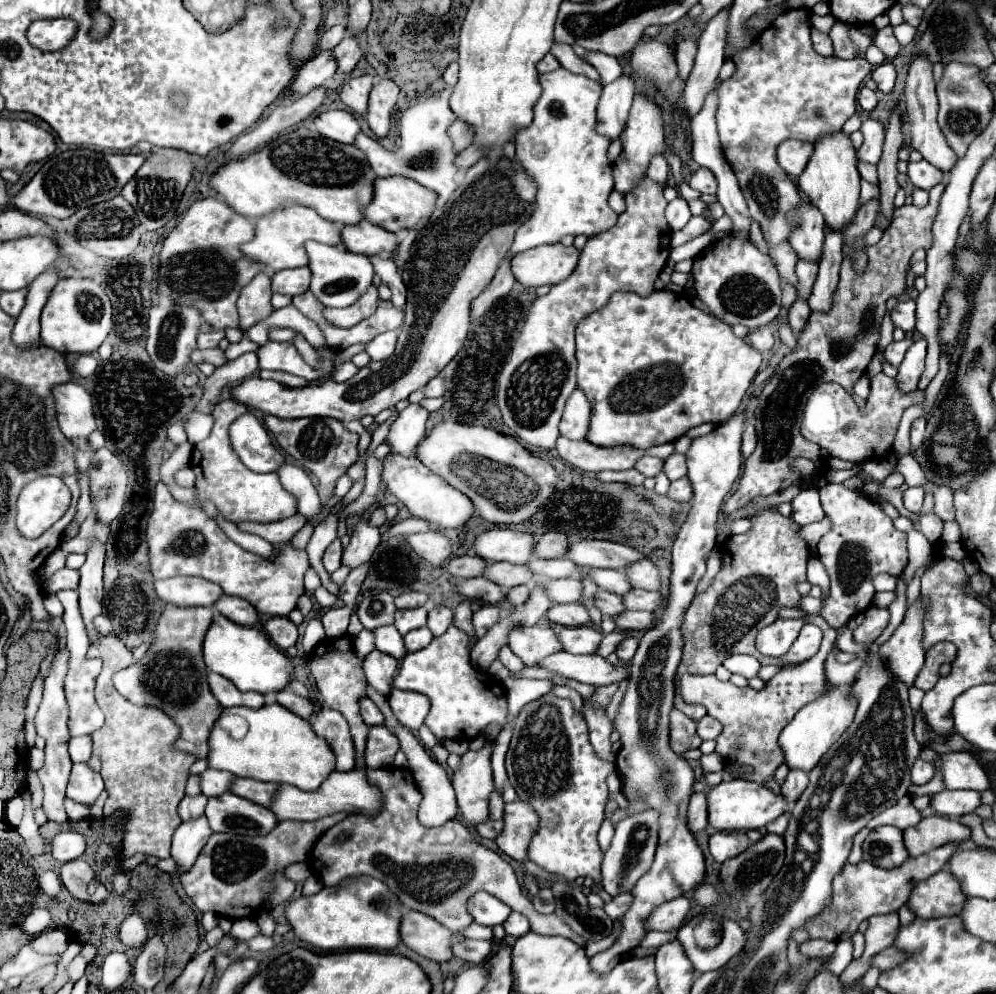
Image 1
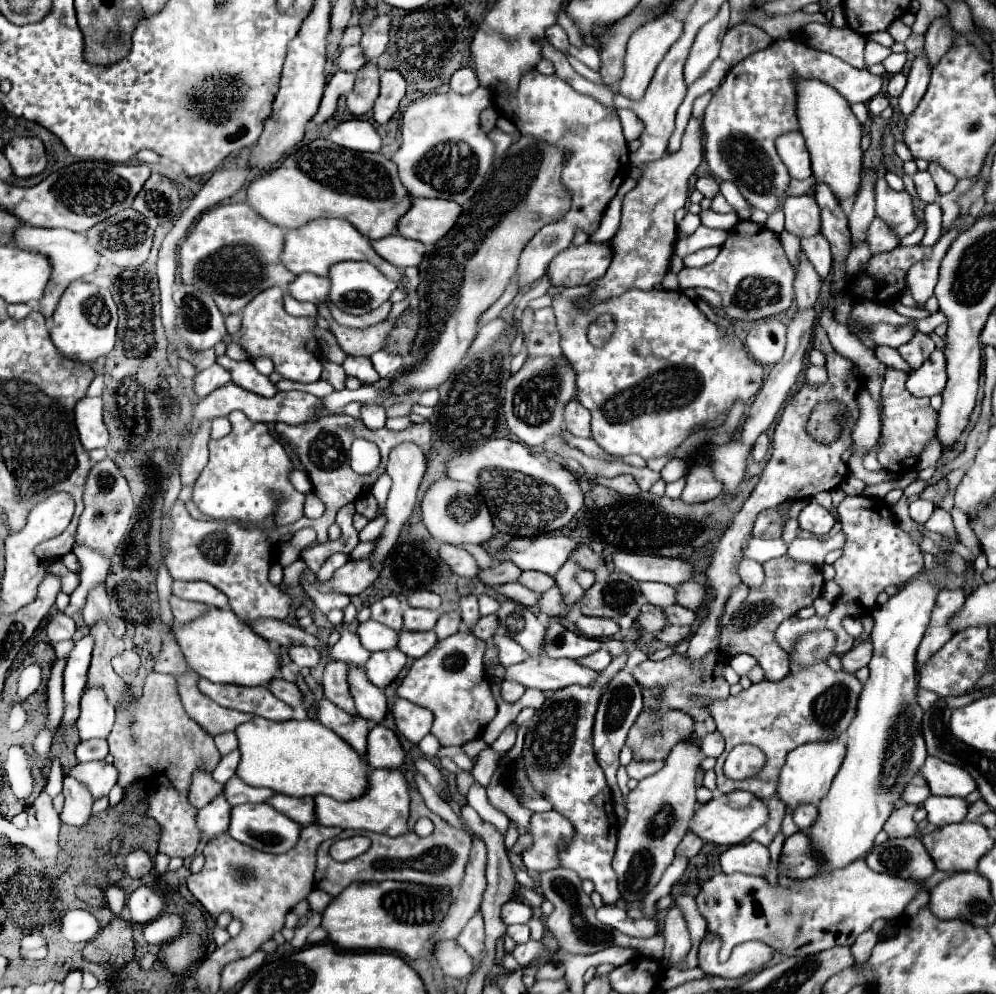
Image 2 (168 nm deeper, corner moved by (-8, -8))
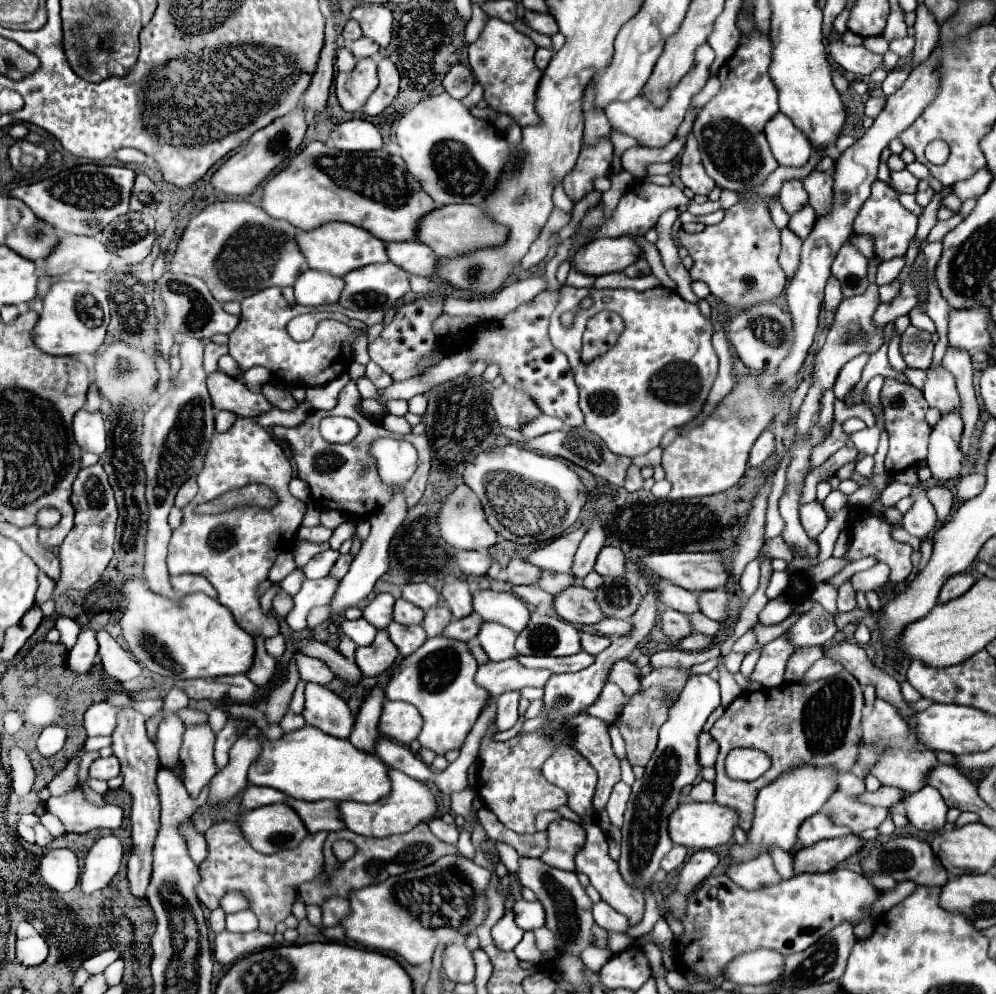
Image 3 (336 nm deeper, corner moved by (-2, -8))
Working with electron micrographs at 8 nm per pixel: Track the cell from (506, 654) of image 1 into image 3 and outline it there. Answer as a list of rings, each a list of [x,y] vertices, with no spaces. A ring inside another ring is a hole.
[[[485,621],[479,629],[477,641],[491,661],[505,661],[519,655],[515,651],[515,633],[499,623]]]

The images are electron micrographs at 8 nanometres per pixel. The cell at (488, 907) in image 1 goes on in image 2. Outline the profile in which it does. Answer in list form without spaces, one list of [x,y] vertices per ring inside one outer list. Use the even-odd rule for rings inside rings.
[[[511,901],[511,903],[505,903],[505,907],[501,907],[501,919],[505,925],[527,923],[531,915],[533,915],[533,909],[523,901]]]

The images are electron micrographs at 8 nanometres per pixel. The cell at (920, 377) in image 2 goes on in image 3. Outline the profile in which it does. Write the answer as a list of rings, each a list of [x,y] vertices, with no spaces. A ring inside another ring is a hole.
[[[943,367],[927,369],[927,381],[923,389],[923,397],[927,399],[929,407],[941,411],[941,415],[951,413],[961,407],[961,399],[955,387],[955,379]]]

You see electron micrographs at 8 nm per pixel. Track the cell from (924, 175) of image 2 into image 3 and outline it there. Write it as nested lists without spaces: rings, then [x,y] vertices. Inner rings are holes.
[[[903,169],[903,171],[891,171],[889,183],[899,193],[915,193],[915,187],[917,187],[919,181],[907,169]]]

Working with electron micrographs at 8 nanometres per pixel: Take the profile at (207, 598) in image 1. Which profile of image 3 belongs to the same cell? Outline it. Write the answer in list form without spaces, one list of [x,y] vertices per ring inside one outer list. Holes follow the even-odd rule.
[[[185,573],[185,575],[177,575],[171,577],[171,585],[175,591],[179,591],[181,595],[189,595],[195,591],[201,591],[209,597],[217,597],[217,591],[213,589],[213,585],[203,577],[203,575],[195,575],[195,573]]]

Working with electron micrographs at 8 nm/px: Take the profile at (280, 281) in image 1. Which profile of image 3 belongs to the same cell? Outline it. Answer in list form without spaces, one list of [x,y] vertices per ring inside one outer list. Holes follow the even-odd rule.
[[[307,269],[299,275],[295,287],[295,299],[299,305],[323,305],[323,303],[337,303],[343,291],[343,277],[327,275],[327,271]]]

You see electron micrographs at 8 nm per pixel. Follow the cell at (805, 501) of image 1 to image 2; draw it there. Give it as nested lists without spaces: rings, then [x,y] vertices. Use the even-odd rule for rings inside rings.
[[[811,501],[799,513],[799,527],[809,531],[809,533],[813,533],[813,535],[817,535],[817,537],[829,533],[833,525],[835,525],[833,515],[827,509],[823,509],[819,503],[815,503],[815,501]]]

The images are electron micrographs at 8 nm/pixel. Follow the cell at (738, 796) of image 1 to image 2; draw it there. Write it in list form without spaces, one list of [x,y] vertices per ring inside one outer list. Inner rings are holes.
[[[733,791],[719,797],[713,797],[709,803],[701,805],[699,811],[695,811],[689,829],[697,833],[703,841],[713,841],[717,845],[737,845],[745,841],[755,829],[763,827],[769,821],[769,807],[757,795],[751,795],[747,791]]]

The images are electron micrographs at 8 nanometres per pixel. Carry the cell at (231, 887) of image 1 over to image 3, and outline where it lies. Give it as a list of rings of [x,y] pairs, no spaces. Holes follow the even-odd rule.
[[[233,821],[215,823],[205,831],[209,843],[209,857],[199,865],[201,867],[201,883],[197,887],[199,901],[207,905],[207,909],[215,909],[219,899],[233,891],[241,889],[249,901],[251,911],[259,919],[259,929],[267,933],[275,933],[275,925],[285,921],[291,913],[291,905],[296,901],[297,888],[300,884],[317,879],[323,873],[325,859],[323,859],[323,843],[327,833],[309,833],[299,847],[279,851],[275,855],[263,855],[247,845],[245,835],[239,831],[239,825]]]

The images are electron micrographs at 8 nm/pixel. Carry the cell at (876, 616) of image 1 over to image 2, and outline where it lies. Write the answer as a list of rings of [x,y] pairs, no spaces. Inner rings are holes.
[[[871,639],[853,645],[845,655],[841,655],[843,669],[849,673],[857,671],[859,667],[865,667],[869,663],[869,659],[871,659]]]

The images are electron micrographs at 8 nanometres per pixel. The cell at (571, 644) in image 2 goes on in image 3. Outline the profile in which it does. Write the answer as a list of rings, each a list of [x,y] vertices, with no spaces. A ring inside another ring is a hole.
[[[533,613],[527,627],[517,635],[519,655],[573,655],[581,649],[579,631],[559,617]]]

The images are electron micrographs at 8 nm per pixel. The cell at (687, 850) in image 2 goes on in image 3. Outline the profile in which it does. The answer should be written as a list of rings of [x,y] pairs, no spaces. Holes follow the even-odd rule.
[[[675,845],[675,847],[663,857],[663,861],[661,861],[661,869],[665,869],[665,871],[673,871],[673,869],[677,869],[677,867],[685,861],[685,857],[687,857],[687,849],[681,847],[681,845]]]

